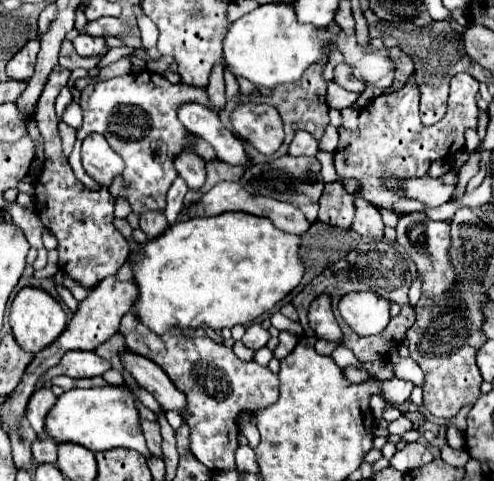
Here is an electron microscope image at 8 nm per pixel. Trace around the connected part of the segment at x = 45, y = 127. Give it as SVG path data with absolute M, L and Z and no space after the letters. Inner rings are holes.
M56 66L50 74L50 80L38 100L36 106L36 120L40 134L44 138L44 164L40 170L40 176L36 180L36 212L42 220L42 224L56 236L58 240L58 266L80 286L84 288L94 288L100 280L106 276L114 276L118 268L128 260L128 242L118 234L114 228L114 198L106 192L106 188L98 190L98 200L92 200L92 190L82 186L78 178L74 176L68 158L62 154L62 144L60 144L60 134L58 134L58 122L60 118L56 116L54 110L54 100L60 92L60 88L68 82L70 70Z

